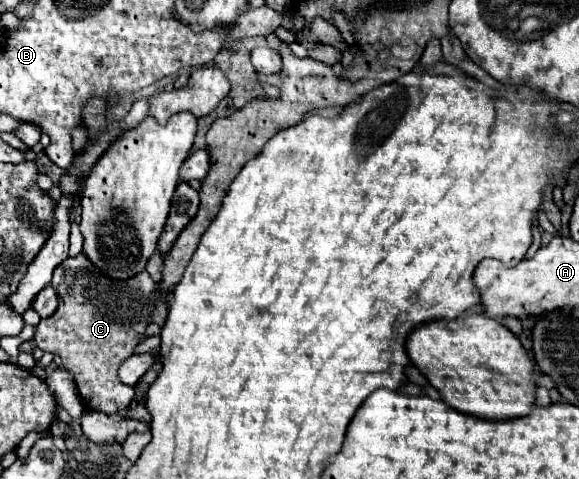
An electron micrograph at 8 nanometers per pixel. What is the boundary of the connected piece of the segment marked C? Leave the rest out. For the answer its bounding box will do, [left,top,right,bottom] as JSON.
[20,253,158,415]

